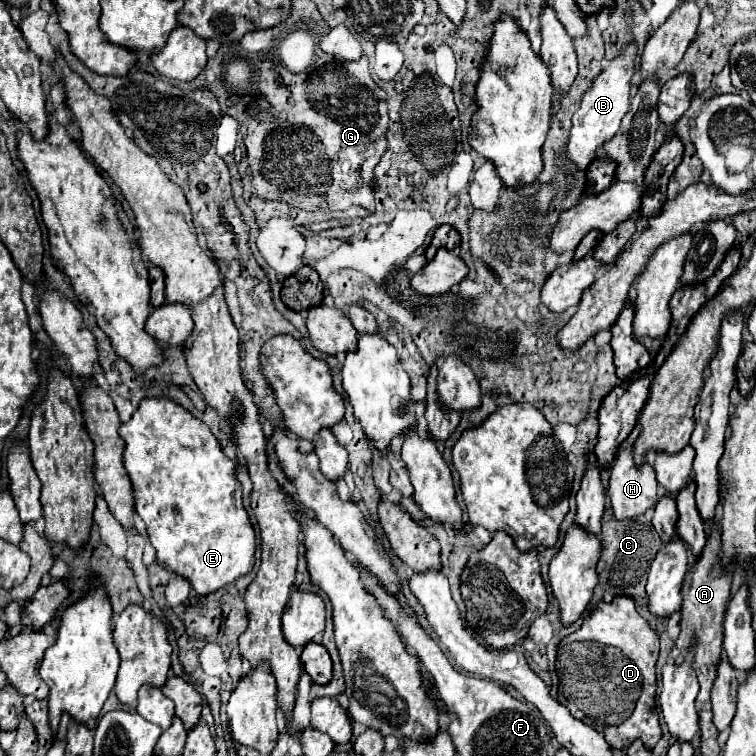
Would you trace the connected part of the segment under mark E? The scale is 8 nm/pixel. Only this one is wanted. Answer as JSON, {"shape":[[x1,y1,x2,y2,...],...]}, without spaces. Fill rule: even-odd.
{"shape":[[145,398,139,408,135,410,135,414,131,416,129,422,121,424,119,428,119,436,125,440,125,452,123,452,123,462,125,462,125,468,127,468,127,474,133,482,133,490,135,490,135,510,137,514,143,518,145,526,147,526,147,534,149,534,149,540,157,552,157,562,159,564,165,564,165,568,181,574,183,578,187,578,191,582,191,586,201,594,209,594,209,592,215,592,219,588,223,588,225,584,229,582,235,582,239,576,247,574,255,562,253,554,255,554,255,530,253,530,253,524,249,520,249,514,247,510,243,508,243,502,241,502,241,484,235,476,235,462,231,458,227,458,223,454,223,448,221,444,217,442,217,438,213,436,213,432,209,430,209,426,201,420,197,420,195,416,191,416,191,412,187,412,179,402,175,402,173,398]]}

